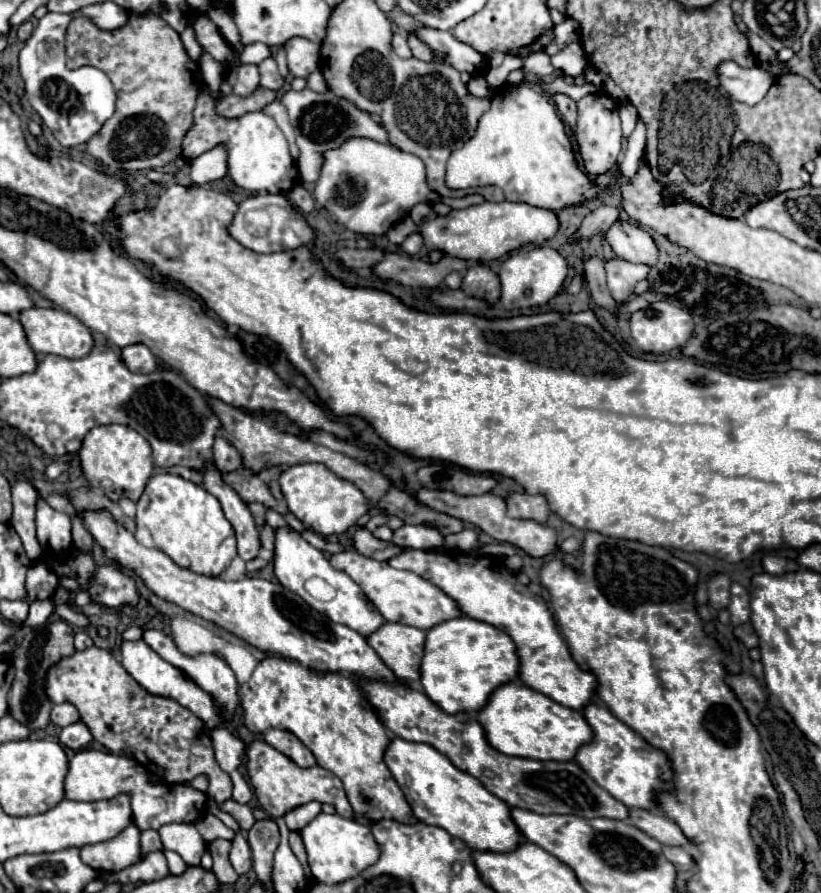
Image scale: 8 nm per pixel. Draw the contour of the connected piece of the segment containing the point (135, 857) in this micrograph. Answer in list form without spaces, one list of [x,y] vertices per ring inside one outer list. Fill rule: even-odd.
[[[130,824],[112,840],[80,848],[80,856],[84,858],[84,864],[92,866],[98,874],[124,870],[140,860],[140,830]]]

